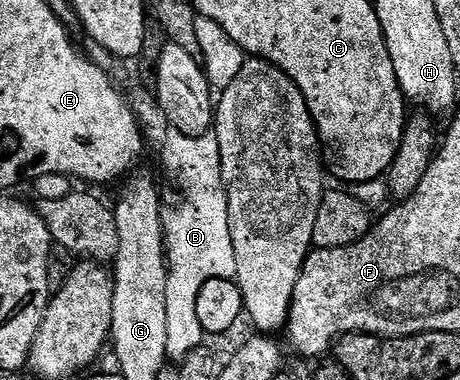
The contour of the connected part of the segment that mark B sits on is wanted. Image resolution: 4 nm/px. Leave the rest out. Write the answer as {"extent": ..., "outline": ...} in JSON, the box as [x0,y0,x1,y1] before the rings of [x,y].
{"extent":[162,133,236,361],"outline":[[[170,133],[162,147],[162,163],[182,194],[182,203],[175,205],[174,215],[166,213],[162,216],[168,260],[166,358],[181,361],[203,346],[204,332],[200,321],[196,321],[196,297],[200,297],[204,281],[234,279],[236,249],[232,249],[232,233],[228,225],[228,193],[224,189],[220,169],[220,145],[214,134]]]}

